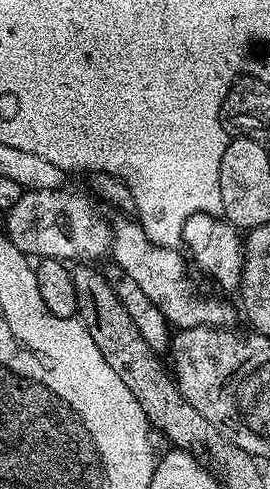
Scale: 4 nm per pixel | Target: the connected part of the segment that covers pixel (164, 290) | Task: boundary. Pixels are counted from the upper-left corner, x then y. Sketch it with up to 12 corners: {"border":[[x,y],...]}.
{"border":[[137,220],[113,222],[113,264],[171,326],[233,326],[234,309],[186,281],[177,248]]}

